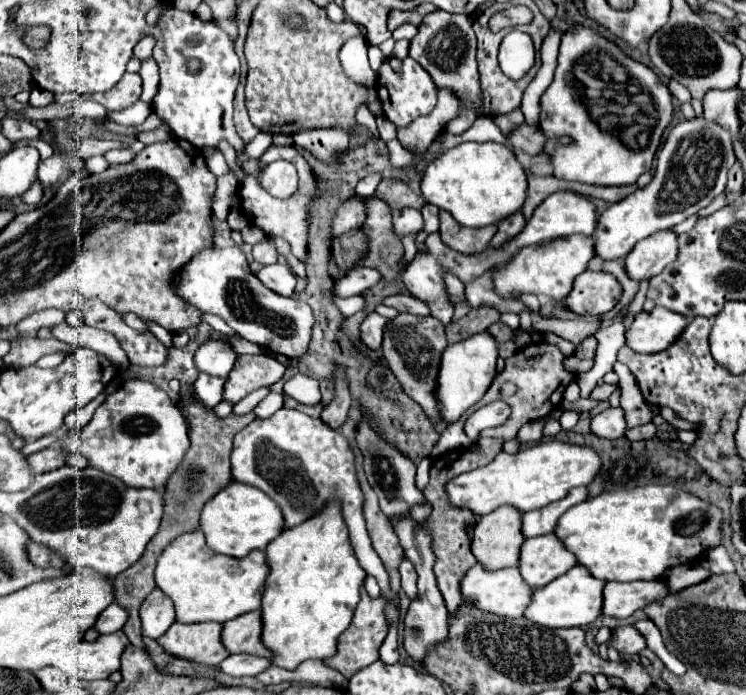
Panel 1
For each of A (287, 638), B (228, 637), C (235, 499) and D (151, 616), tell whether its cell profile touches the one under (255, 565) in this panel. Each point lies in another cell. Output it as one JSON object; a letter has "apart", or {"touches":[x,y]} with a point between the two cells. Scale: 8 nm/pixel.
{"A":{"touches":[266,579]},"B":{"touches":[241,614]},"C":{"touches":[222,553]},"D":{"touches":[171,599]}}

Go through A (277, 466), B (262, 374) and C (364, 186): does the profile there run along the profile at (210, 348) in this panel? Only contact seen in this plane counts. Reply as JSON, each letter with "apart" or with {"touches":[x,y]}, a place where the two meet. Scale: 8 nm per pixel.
{"A":"apart","B":{"touches":[232,367]},"C":"apart"}

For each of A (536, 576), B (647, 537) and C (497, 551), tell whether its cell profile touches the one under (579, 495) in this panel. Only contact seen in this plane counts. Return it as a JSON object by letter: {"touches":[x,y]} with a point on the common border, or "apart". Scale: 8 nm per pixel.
{"A":{"touches":[539,535]},"B":{"touches":[567,510]},"C":{"touches":[522,526]}}

